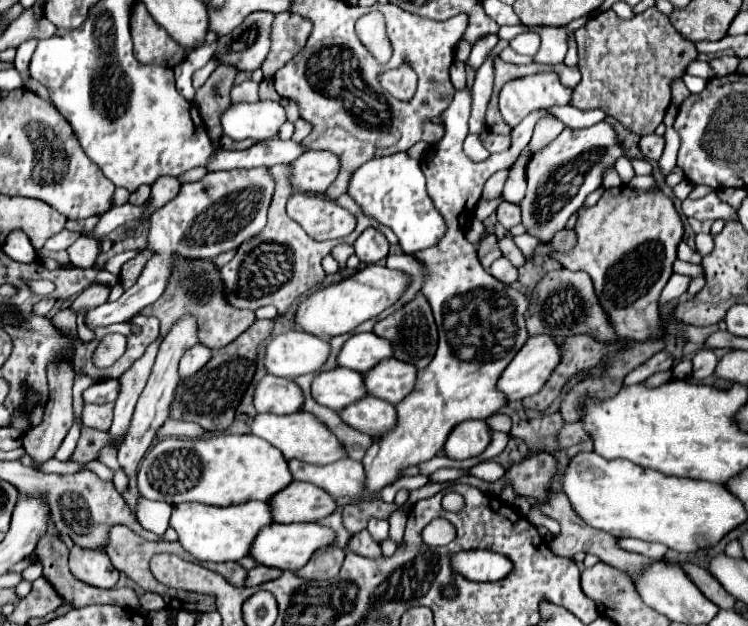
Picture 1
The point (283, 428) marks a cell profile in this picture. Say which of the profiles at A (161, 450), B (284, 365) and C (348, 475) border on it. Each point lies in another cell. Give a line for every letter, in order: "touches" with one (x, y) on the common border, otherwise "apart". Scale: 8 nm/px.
A: touches (270, 444)
B: apart
C: touches (316, 464)

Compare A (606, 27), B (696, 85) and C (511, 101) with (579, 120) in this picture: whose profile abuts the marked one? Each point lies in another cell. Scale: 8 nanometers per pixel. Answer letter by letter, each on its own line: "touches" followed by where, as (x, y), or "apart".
A: touches (588, 108)
B: apart
C: touches (557, 105)

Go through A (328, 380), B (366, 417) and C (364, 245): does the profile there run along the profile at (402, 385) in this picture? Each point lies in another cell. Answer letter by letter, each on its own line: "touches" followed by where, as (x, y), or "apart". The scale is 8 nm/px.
A: touches (363, 384)
B: touches (381, 398)
C: apart

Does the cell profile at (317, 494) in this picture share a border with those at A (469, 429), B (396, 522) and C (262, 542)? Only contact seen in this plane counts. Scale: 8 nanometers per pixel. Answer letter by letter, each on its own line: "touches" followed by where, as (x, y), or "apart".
A: apart
B: apart
C: touches (294, 522)

